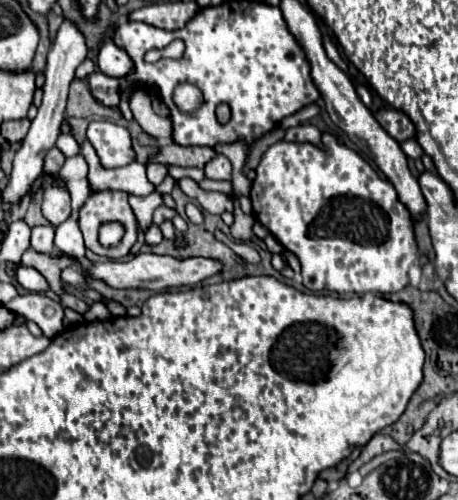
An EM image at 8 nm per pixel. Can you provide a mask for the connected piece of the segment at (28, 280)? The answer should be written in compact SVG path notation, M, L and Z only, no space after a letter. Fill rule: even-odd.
M20 265L18 273L16 273L16 279L18 279L18 283L26 291L32 291L32 293L44 293L44 291L48 291L48 281L36 269L32 269L32 267Z

